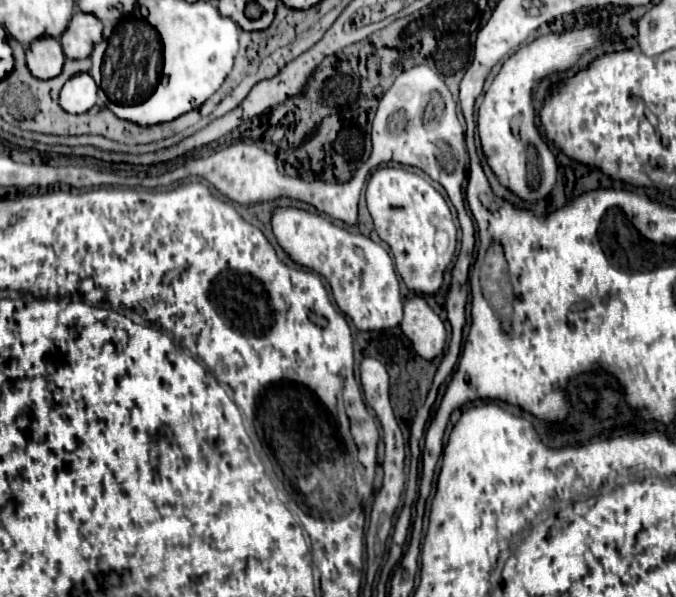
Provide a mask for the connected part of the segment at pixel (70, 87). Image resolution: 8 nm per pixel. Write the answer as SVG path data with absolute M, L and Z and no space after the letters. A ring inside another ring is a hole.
M76 74L62 86L62 92L60 92L62 110L66 110L68 114L88 112L98 102L96 90L98 86L90 74Z

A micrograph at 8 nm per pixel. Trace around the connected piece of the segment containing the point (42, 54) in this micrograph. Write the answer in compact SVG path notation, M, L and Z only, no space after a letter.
M38 38L26 50L26 62L36 78L56 78L62 72L64 64L64 52L60 48L60 42L54 38Z

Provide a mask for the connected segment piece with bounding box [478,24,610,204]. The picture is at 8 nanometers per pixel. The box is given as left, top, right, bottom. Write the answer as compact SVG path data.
M598 24L586 26L582 30L546 34L536 38L532 44L520 48L514 56L506 60L506 64L500 68L498 76L484 94L484 100L478 108L478 122L480 122L478 132L488 166L496 174L498 182L526 204L536 204L552 192L552 188L556 186L556 170L558 170L554 154L542 140L534 122L534 110L530 104L532 88L536 80L576 64L582 52L596 44L598 36L604 38L606 30L610 30L608 24Z

